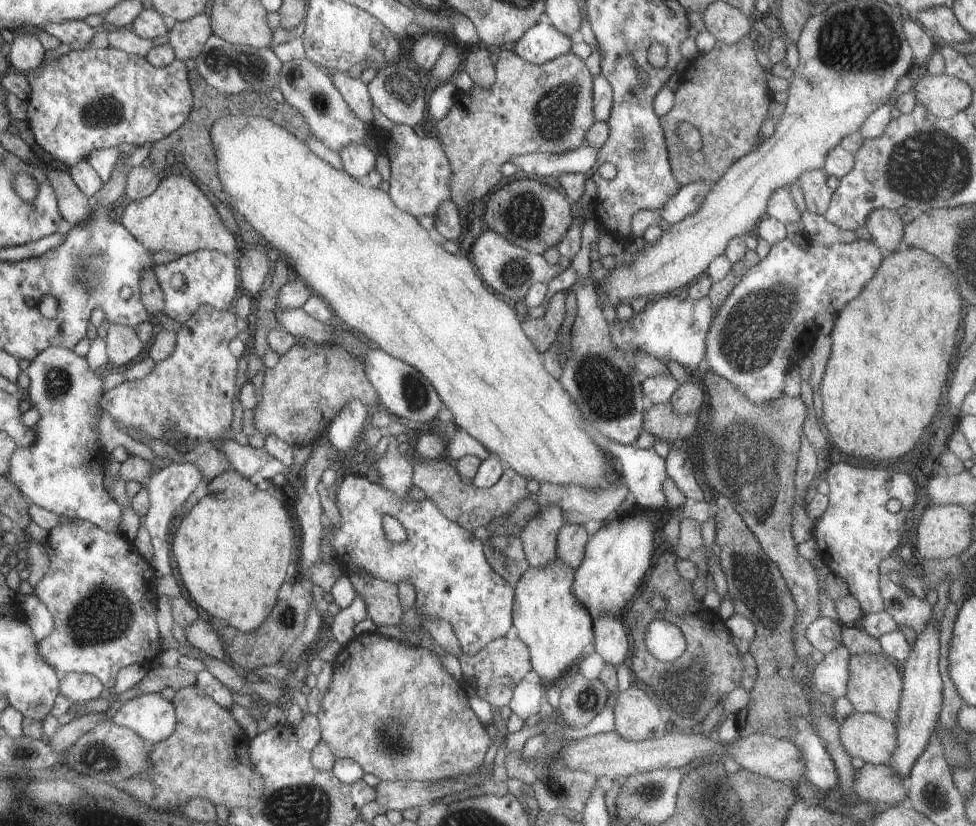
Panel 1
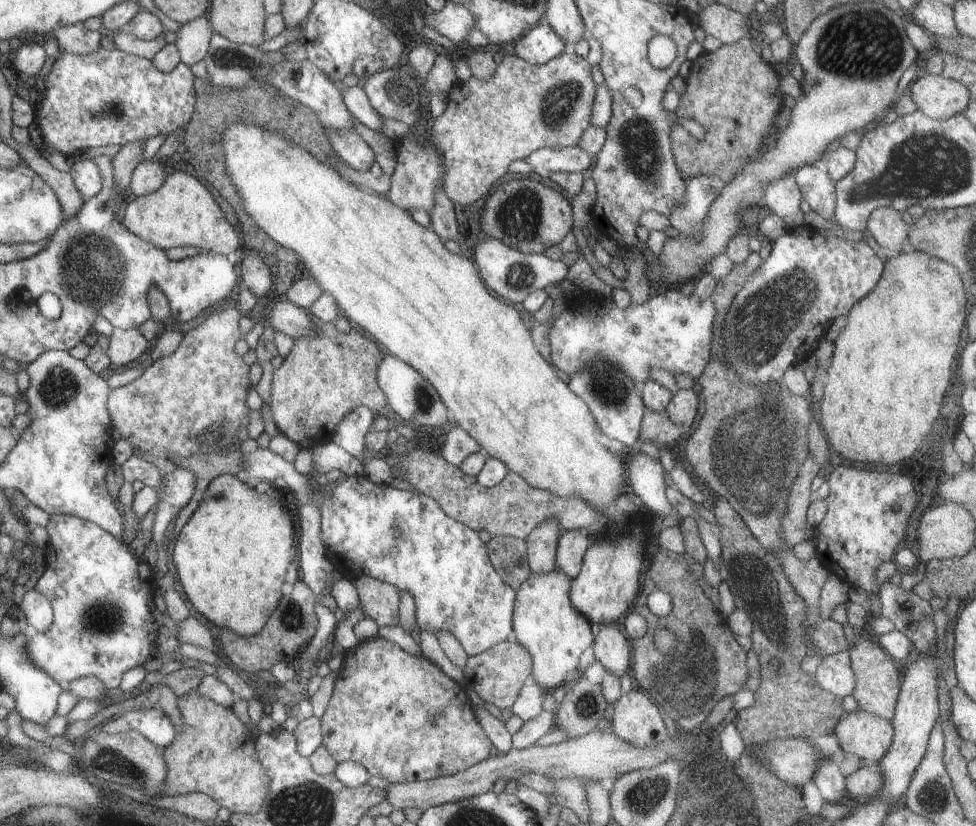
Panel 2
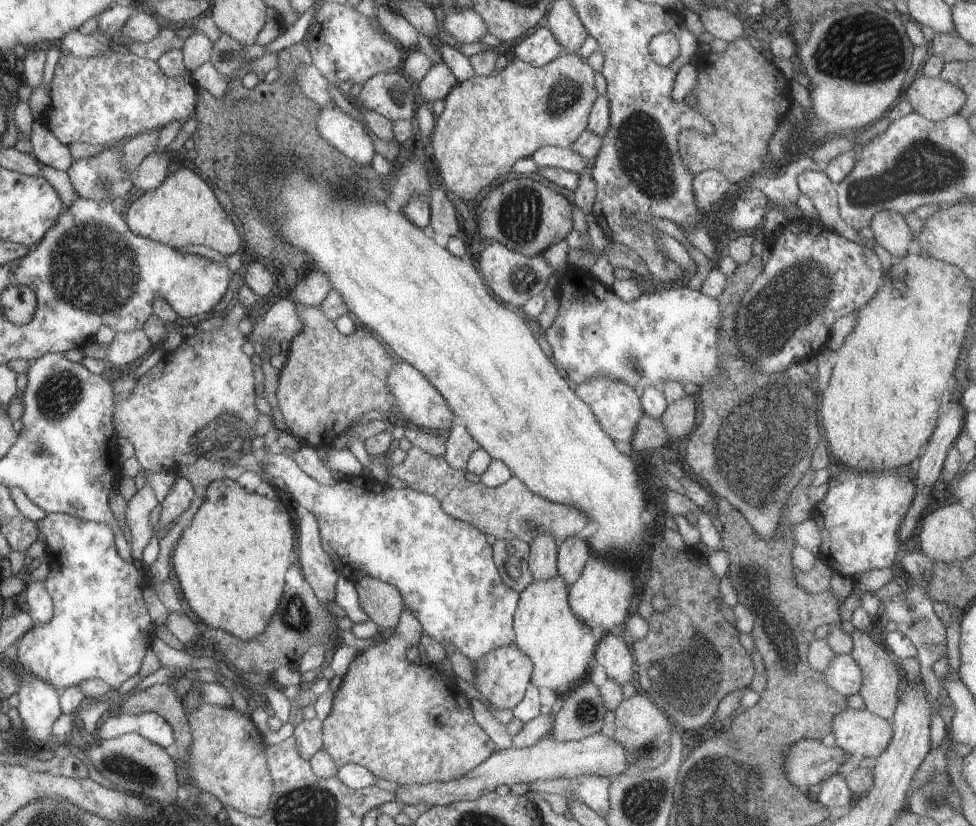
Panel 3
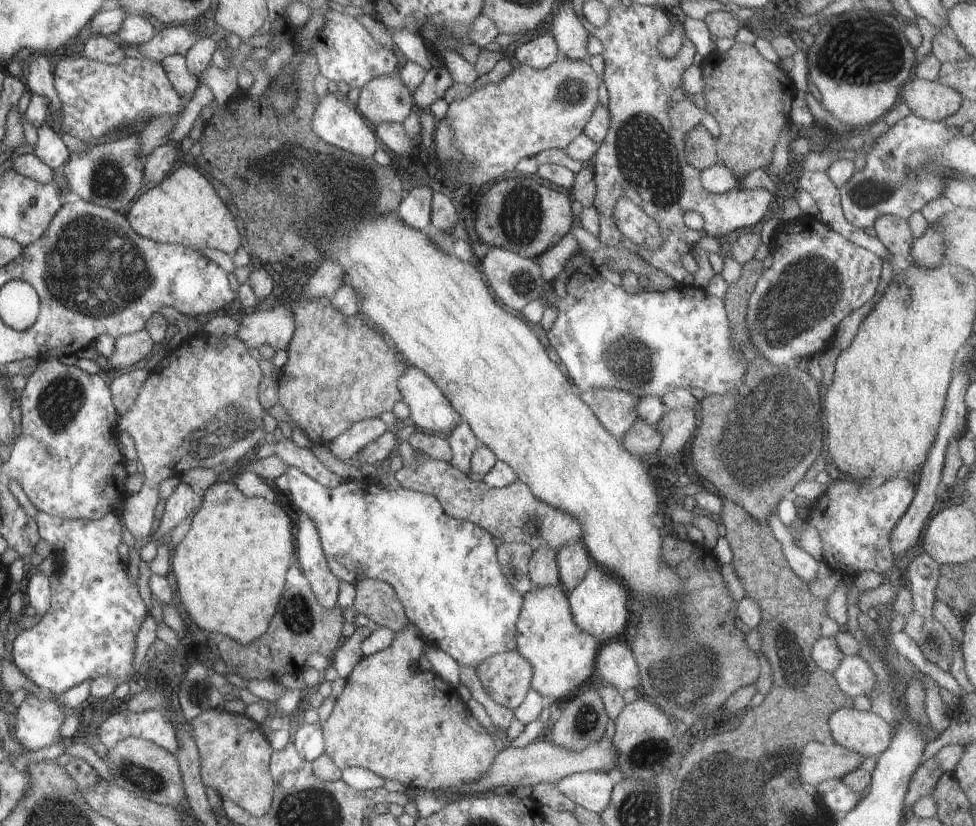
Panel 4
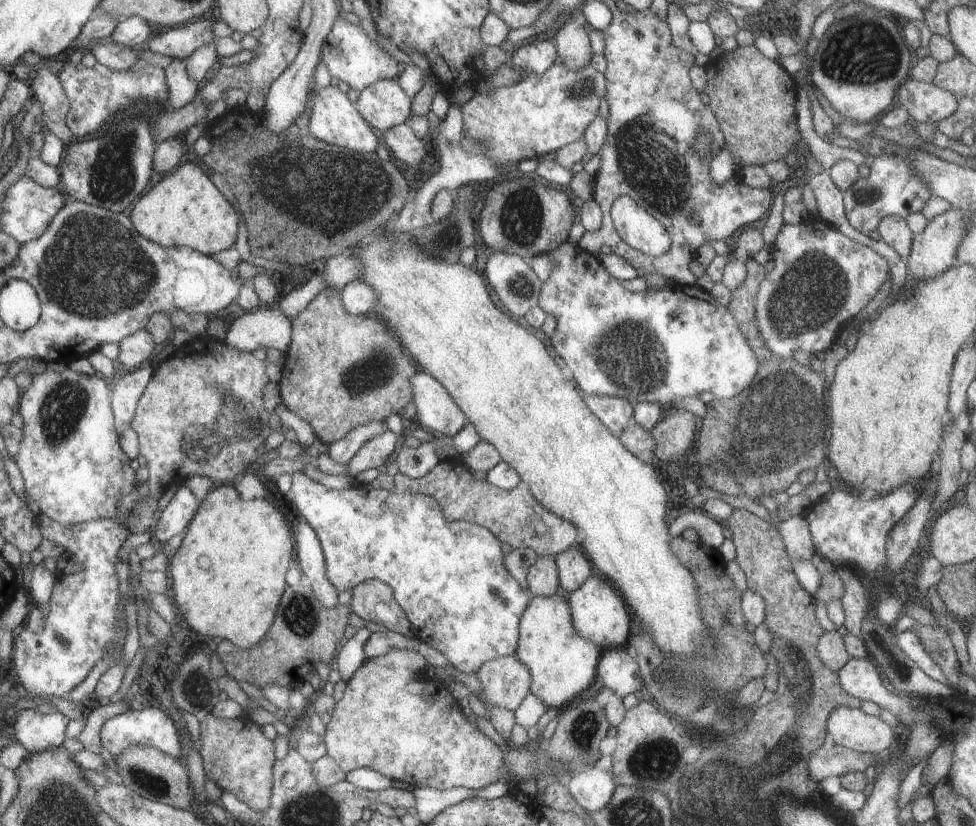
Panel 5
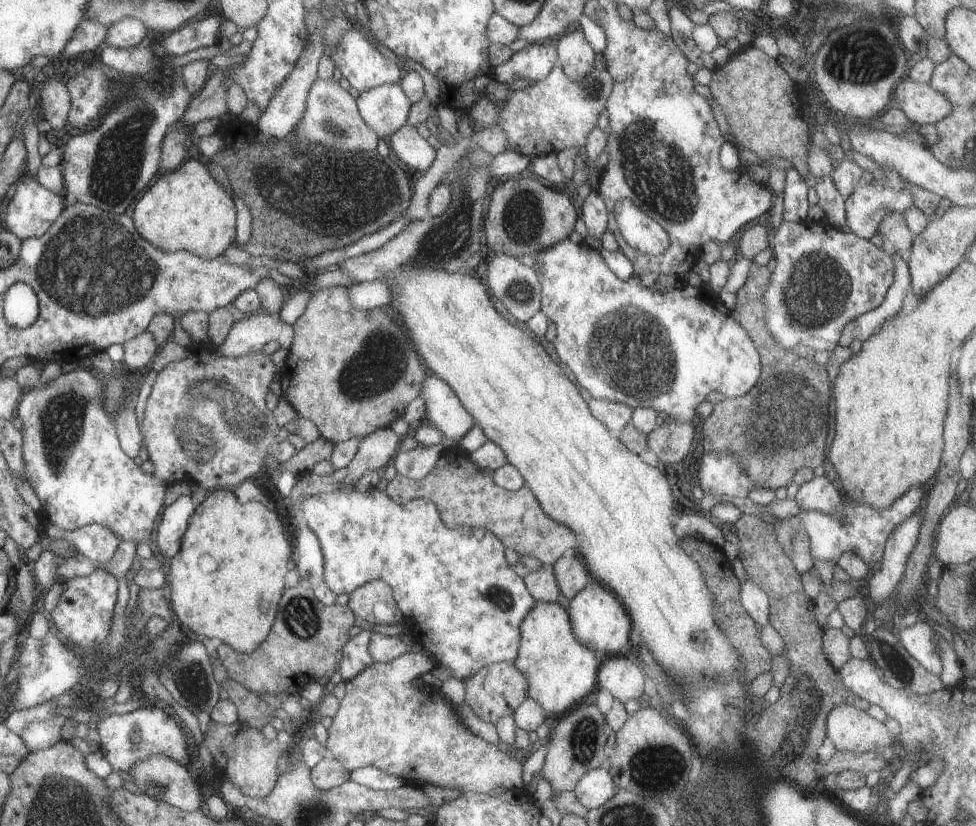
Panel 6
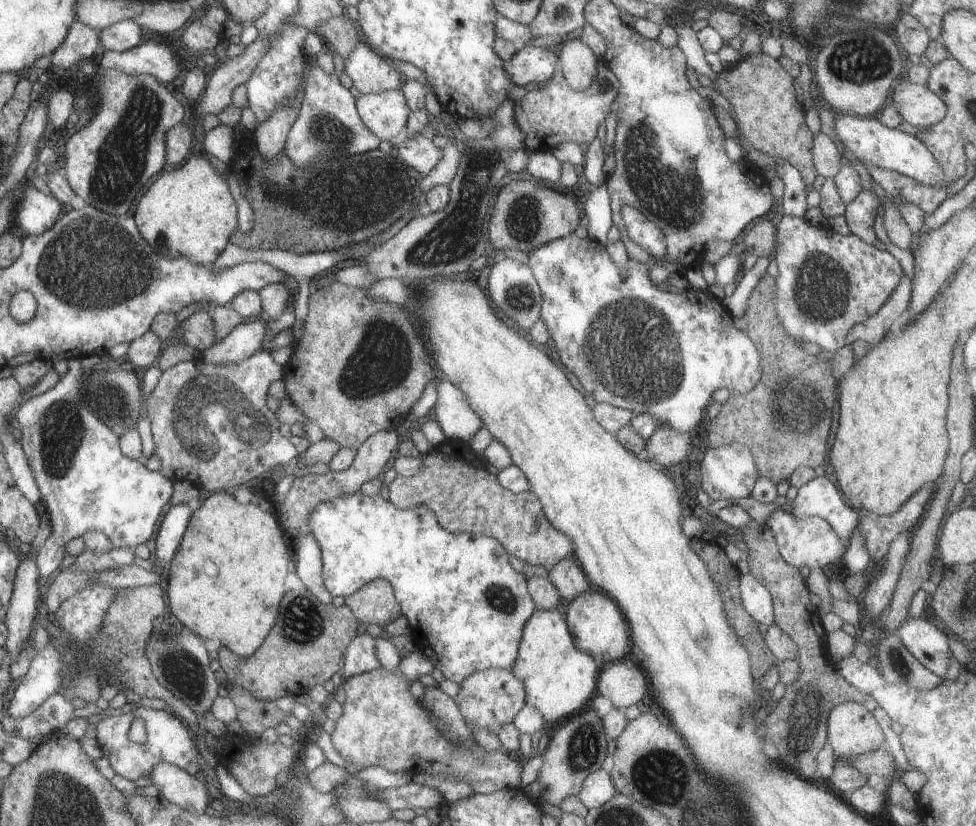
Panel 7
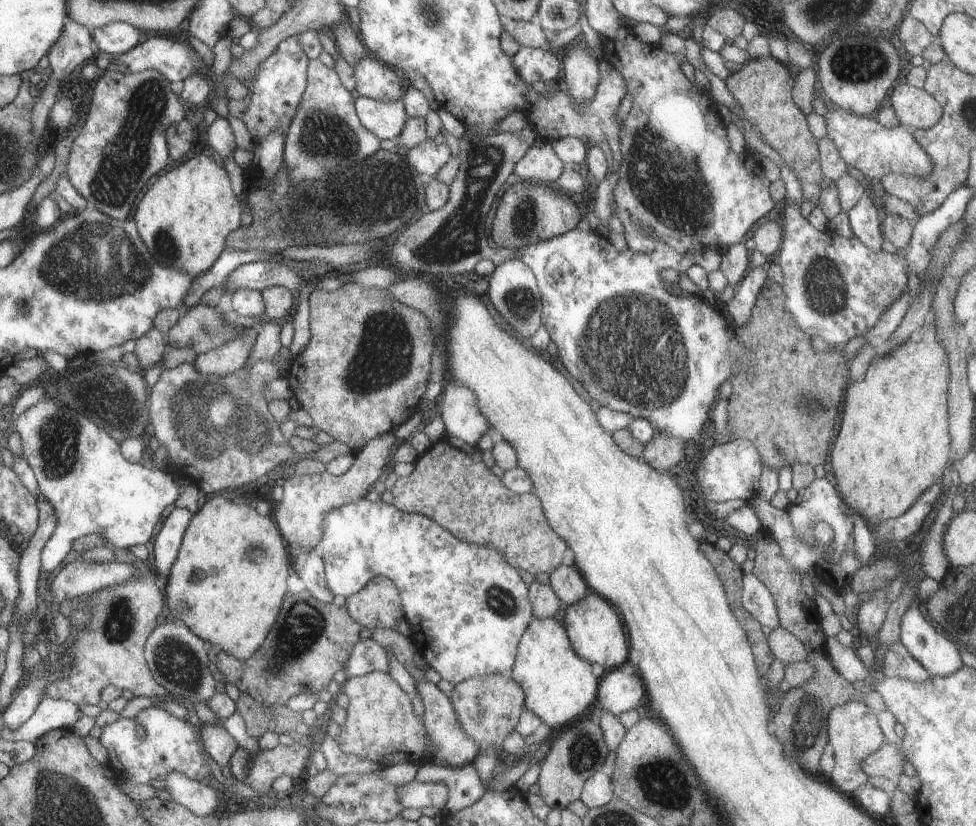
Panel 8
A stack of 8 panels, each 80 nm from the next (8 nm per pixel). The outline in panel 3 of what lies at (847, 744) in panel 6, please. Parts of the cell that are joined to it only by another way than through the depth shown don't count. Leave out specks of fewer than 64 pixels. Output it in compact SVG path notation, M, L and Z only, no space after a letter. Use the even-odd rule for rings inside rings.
M848 708L833 720L836 747L847 755L861 755L877 759L893 738L891 723L866 709Z

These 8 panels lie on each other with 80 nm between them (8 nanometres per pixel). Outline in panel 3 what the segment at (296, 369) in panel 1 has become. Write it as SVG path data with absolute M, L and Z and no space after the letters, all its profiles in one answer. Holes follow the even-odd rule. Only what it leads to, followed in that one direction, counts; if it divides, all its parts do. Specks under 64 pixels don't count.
M296 302L296 313L303 328L291 341L284 367L278 380L278 406L287 432L301 445L318 450L332 445L350 426L358 423L369 411L384 412L392 416L392 406L396 406L395 396L388 386L388 378L397 364L392 354L378 342L374 334L358 327L354 334L346 336L338 332L334 320L330 320L319 307L306 307Z

